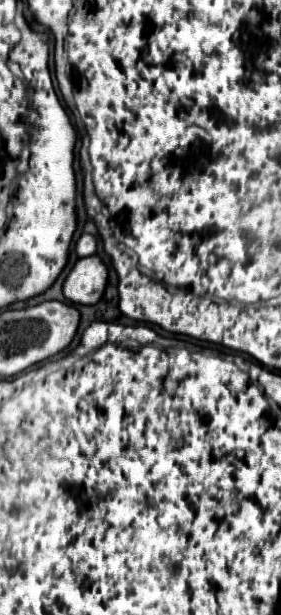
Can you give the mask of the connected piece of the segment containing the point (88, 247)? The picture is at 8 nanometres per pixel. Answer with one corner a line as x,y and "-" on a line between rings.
81,234
81,238
79,238
77,244
75,244
75,254
77,254
79,258
83,258
83,256
95,254
95,250
97,250
95,238
89,236
89,234

